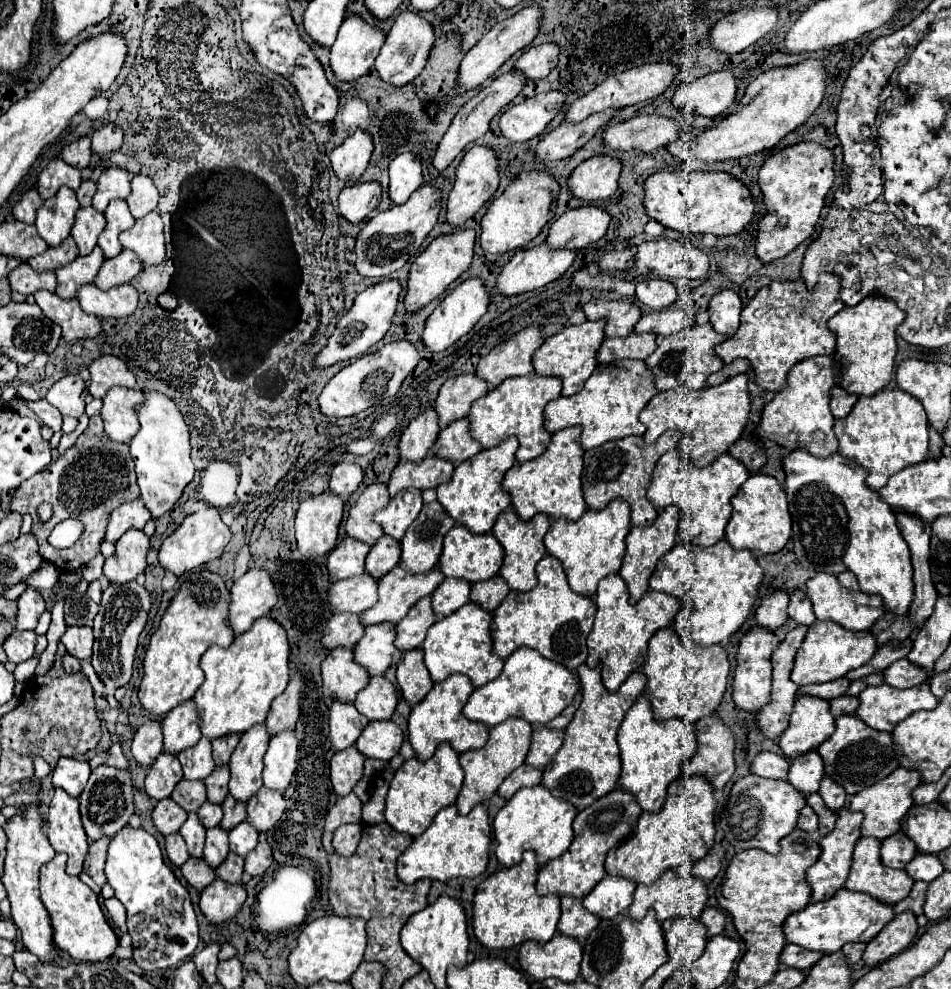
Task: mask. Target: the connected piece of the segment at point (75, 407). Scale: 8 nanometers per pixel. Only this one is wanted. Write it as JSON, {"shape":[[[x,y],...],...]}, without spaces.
{"shape":[[[69,374],[57,380],[49,392],[47,392],[47,402],[53,404],[63,416],[73,416],[79,418],[85,414],[85,400],[83,400],[83,388],[85,382],[79,374]]]}

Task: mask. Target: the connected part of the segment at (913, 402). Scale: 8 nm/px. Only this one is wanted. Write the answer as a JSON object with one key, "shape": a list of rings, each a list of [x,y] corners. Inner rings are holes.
{"shape":[[[881,390],[873,396],[861,396],[847,418],[835,422],[839,438],[839,454],[853,460],[867,472],[867,486],[879,490],[889,476],[905,466],[925,462],[929,458],[929,422],[923,404],[903,390]]]}

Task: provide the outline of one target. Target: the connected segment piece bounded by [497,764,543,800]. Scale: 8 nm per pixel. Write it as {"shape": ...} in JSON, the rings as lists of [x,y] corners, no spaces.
{"shape":[[[527,764],[519,766],[517,770],[513,770],[513,772],[503,780],[503,784],[501,784],[499,790],[497,790],[497,796],[501,796],[503,800],[509,800],[519,788],[539,784],[539,782],[541,782],[541,772],[543,772],[543,770],[533,768],[533,766],[527,766]]]}

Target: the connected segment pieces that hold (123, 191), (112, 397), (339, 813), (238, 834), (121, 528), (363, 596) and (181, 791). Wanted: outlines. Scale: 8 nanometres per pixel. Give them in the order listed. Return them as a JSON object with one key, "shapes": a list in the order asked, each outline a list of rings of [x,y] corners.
{"shapes":[[[[111,166],[101,174],[97,182],[97,192],[93,196],[93,208],[99,212],[105,212],[111,200],[115,198],[127,200],[127,194],[131,194],[131,174],[123,168]]],[[[113,388],[103,398],[101,418],[105,422],[105,432],[115,442],[129,442],[139,432],[139,418],[135,414],[137,406],[143,404],[141,390]]],[[[351,792],[349,796],[343,796],[335,802],[335,806],[329,810],[327,818],[325,818],[325,836],[323,836],[323,846],[328,854],[333,854],[332,836],[335,828],[339,828],[341,824],[349,824],[349,822],[361,822],[361,800],[357,798],[355,792]]],[[[245,820],[239,826],[235,826],[235,830],[229,830],[229,846],[231,852],[239,854],[239,856],[247,856],[249,850],[253,850],[257,846],[259,840],[259,832]]],[[[139,498],[135,502],[127,502],[127,504],[123,504],[123,506],[119,506],[117,510],[111,512],[105,540],[115,544],[129,528],[141,530],[147,524],[147,520],[151,520],[151,514]]],[[[365,572],[361,576],[337,580],[329,588],[329,602],[333,612],[361,614],[377,602],[377,578]]],[[[181,780],[171,798],[187,812],[197,812],[201,808],[201,804],[207,800],[207,790],[205,790],[205,782],[203,780]]]]}

